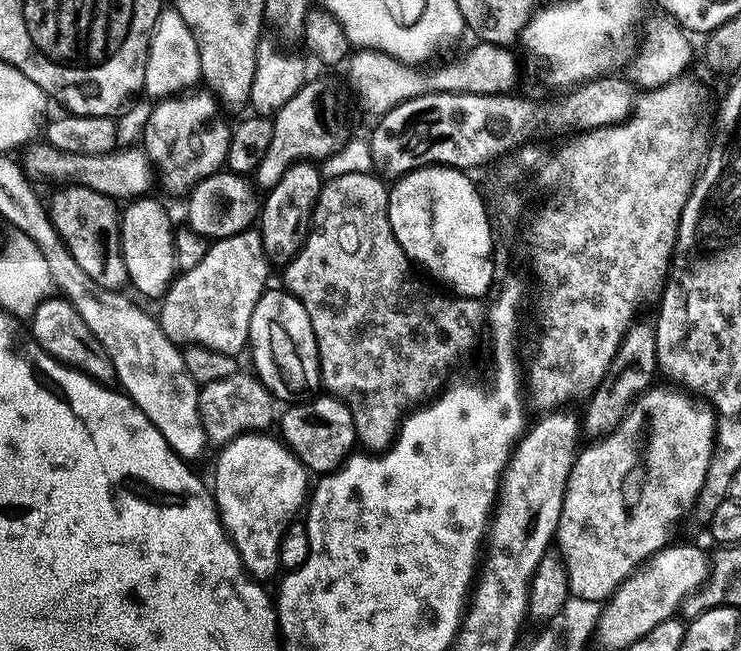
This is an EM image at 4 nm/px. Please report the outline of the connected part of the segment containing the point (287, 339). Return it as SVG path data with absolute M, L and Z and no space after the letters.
M269 287L258 298L258 306L254 306L254 314L250 318L247 347L251 351L252 368L259 380L264 383L277 401L285 400L285 405L304 404L313 400L321 391L320 355L314 338L314 326L310 326L310 314L306 314L306 306L298 302L298 298L287 290Z

